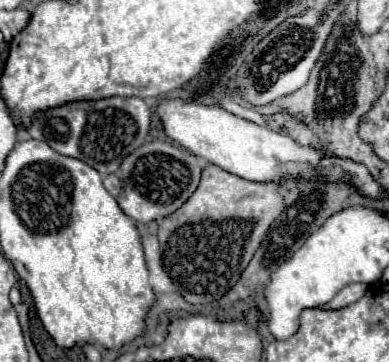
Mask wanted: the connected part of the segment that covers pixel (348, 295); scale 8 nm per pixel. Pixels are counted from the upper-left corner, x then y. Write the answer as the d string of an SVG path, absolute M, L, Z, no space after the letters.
M352 283L352 285L346 285L330 303L326 303L326 309L340 309L340 307L346 307L354 301L358 301L364 293L366 293L366 285L364 283Z

